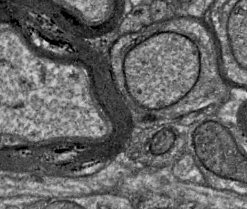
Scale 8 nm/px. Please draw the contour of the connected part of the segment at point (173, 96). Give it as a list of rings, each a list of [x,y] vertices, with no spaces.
[[[174,32],[157,33],[134,46],[124,60],[124,74],[130,95],[147,109],[162,109],[183,98],[196,84],[201,49],[189,38]]]

